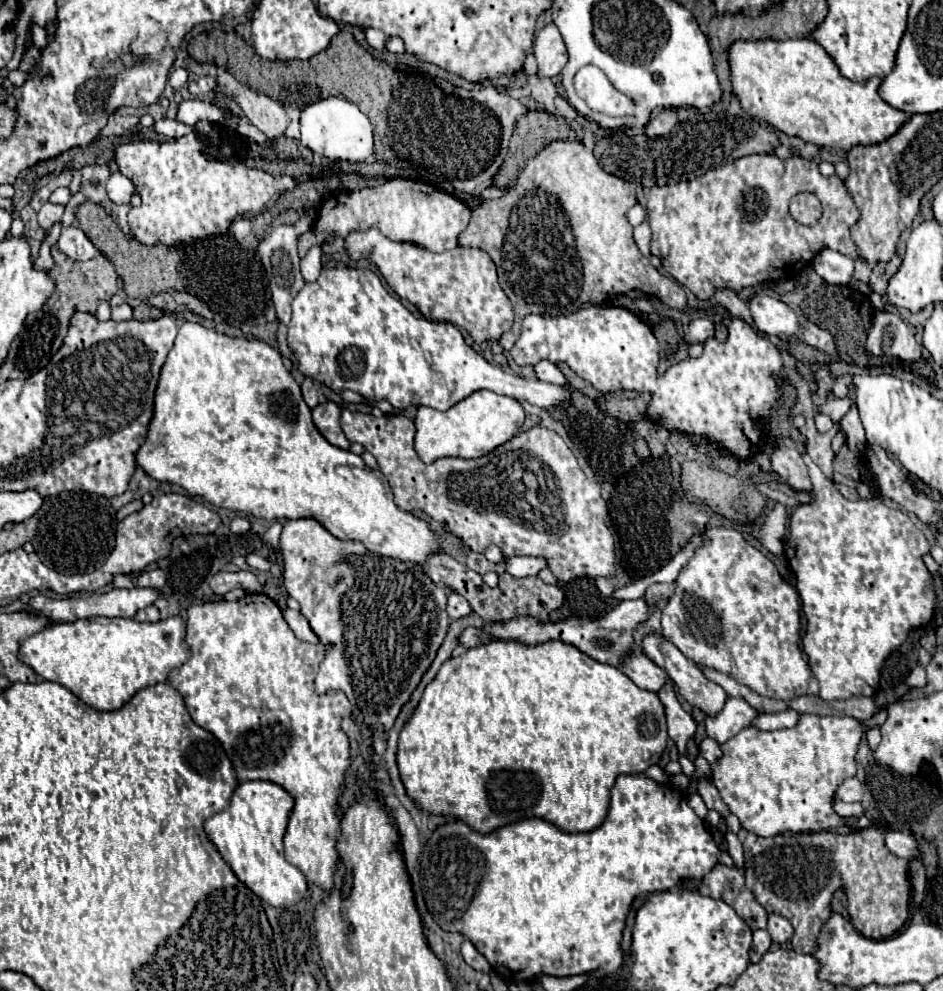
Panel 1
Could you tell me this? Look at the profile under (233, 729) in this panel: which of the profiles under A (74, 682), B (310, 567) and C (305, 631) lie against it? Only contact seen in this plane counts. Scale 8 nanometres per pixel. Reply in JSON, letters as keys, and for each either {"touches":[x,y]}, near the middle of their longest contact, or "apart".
{"A":{"touches":[186,643]},"B":{"touches":[330,689]},"C":{"touches":[294,632]}}

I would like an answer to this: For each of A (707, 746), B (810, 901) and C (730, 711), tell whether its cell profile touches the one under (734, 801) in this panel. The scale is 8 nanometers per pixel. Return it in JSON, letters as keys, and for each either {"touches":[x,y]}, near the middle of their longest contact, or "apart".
{"A":{"touches":[719,755]},"B":{"touches":[785,834]},"C":{"touches":[735,733]}}

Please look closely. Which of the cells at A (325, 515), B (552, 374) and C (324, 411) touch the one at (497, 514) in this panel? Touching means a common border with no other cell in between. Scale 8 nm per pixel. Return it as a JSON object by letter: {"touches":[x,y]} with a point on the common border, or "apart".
{"A":{"touches":[392,492]},"B":"apart","C":{"touches":[342,428]}}

